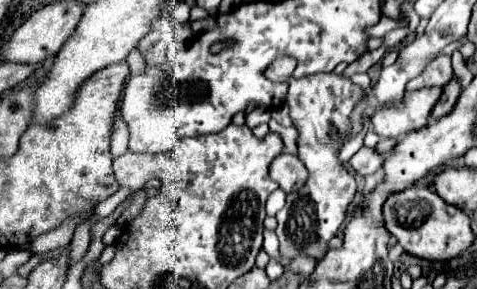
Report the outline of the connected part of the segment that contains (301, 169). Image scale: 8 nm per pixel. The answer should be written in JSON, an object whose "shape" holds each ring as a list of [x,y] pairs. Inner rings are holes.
{"shape":[[[281,153],[271,163],[271,179],[285,193],[293,193],[293,189],[299,189],[305,183],[305,177],[307,177],[307,169],[305,169],[303,161],[295,155]]]}

